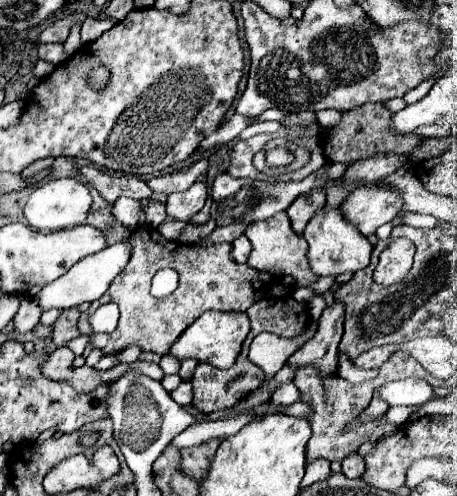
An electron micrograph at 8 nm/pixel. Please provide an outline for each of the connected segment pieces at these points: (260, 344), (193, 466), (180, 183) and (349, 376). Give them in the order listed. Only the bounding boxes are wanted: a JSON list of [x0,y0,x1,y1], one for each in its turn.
[[248,318,316,385],[182,438,220,478],[148,158,210,194],[338,354,378,384]]

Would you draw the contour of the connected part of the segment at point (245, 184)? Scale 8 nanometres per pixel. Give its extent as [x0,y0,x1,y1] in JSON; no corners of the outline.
[210,166,328,226]

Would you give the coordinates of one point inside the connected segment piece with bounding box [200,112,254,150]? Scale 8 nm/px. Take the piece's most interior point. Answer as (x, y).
(231, 130)

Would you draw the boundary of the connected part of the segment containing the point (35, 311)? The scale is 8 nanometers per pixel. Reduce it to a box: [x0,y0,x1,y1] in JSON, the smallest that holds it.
[12,298,42,332]

